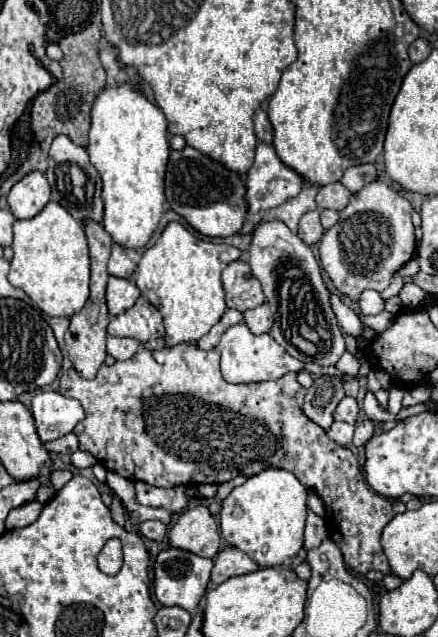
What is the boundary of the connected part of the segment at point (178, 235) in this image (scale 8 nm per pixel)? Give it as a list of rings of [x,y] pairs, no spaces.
[[[169,222],[159,240],[149,250],[145,250],[133,272],[133,282],[141,294],[163,314],[167,346],[195,342],[219,322],[227,308],[221,272],[227,264],[239,258],[239,248],[197,238],[179,222]]]

